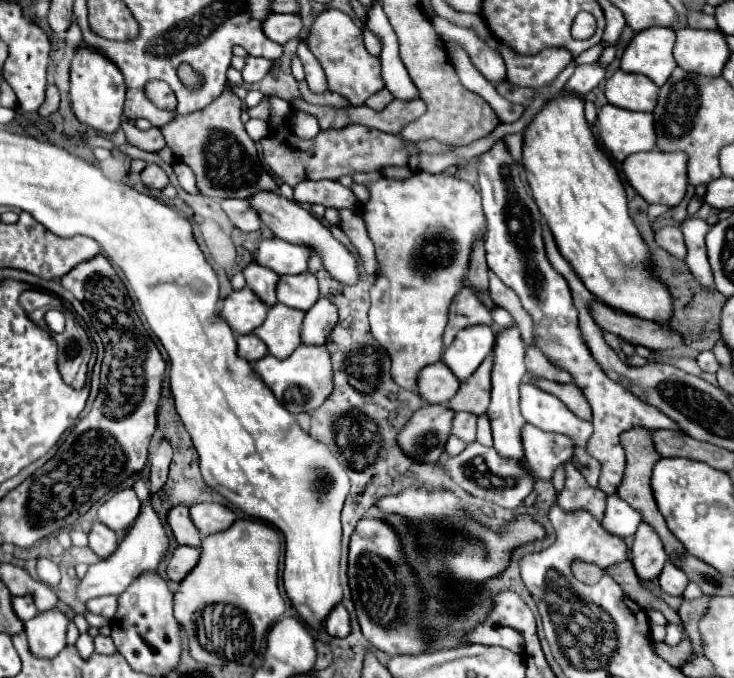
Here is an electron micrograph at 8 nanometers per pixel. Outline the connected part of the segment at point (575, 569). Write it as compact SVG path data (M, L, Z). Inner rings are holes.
M574 562L572 564L572 574L584 584L596 584L600 580L600 572L602 570L598 566L592 566L586 562Z

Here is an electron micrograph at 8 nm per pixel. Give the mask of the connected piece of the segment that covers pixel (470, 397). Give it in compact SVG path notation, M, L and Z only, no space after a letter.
M492 354L480 364L480 368L460 384L456 396L446 404L454 412L466 410L472 414L484 414L490 404L490 368L492 368Z

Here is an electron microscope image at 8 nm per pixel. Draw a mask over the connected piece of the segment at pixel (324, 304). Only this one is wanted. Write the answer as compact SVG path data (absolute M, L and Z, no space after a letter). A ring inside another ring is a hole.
M318 298L318 302L306 312L302 324L302 342L324 344L336 322L338 322L336 304L332 304L332 300L328 298Z

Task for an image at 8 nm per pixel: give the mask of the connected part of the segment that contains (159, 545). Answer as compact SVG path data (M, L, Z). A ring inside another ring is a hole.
M140 478L134 484L134 492L140 500L140 516L136 518L132 528L122 538L118 550L110 558L100 560L98 564L92 564L88 568L88 574L82 578L82 582L78 586L78 598L82 602L86 602L90 598L96 598L96 596L124 592L124 588L128 588L128 584L132 584L132 580L136 580L136 576L140 576L144 572L156 572L160 562L166 558L166 554L170 550L170 538L168 538L158 514L150 506L150 492L148 492L146 480Z

